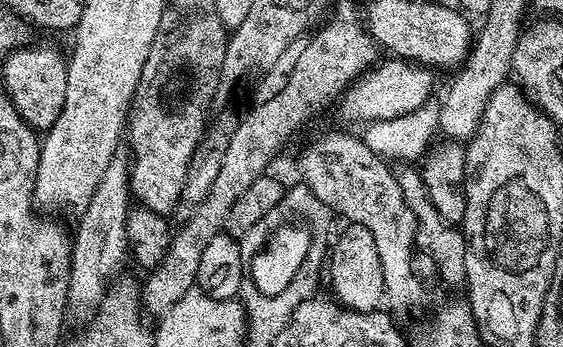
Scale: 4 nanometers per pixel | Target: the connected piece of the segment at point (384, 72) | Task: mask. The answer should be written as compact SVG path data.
M385 57L376 65L364 71L352 85L346 89L339 100L341 115L349 123L383 123L389 118L411 113L423 107L431 99L434 72L428 66L408 59Z

